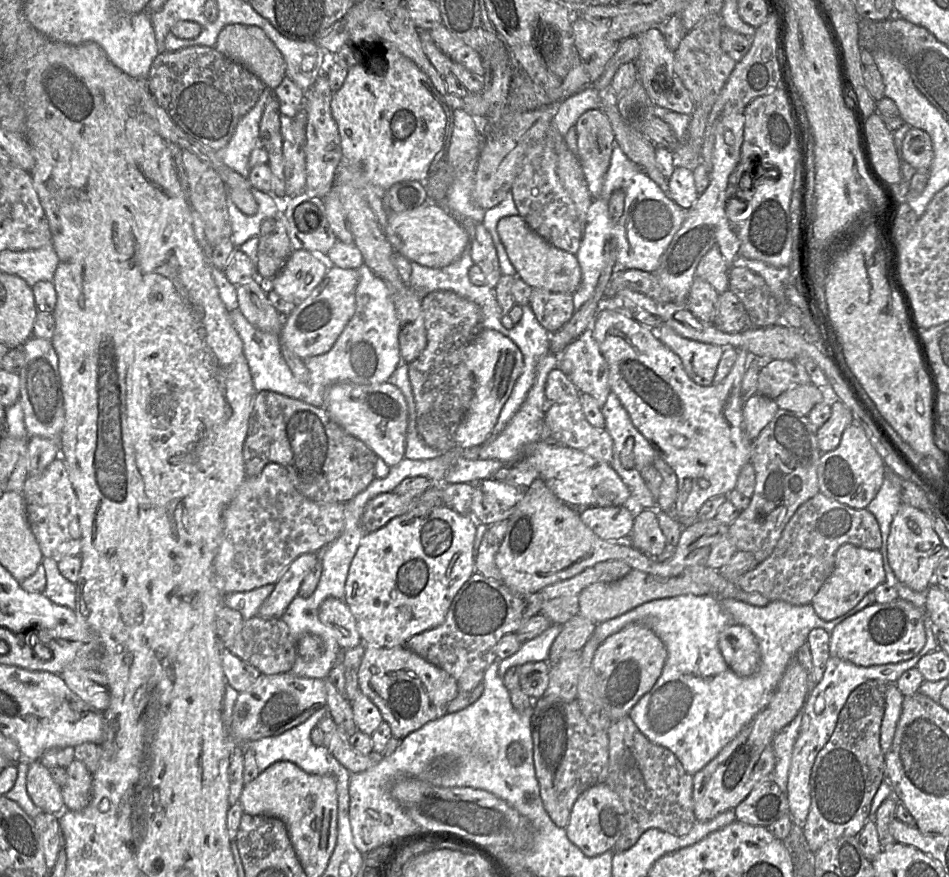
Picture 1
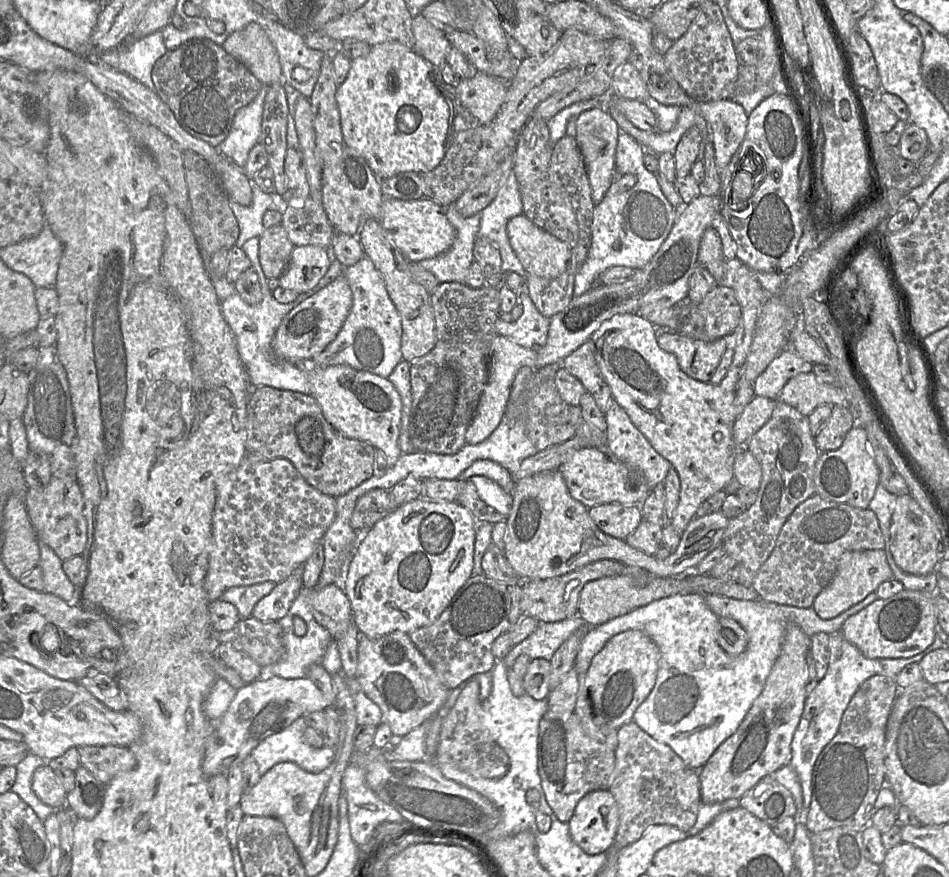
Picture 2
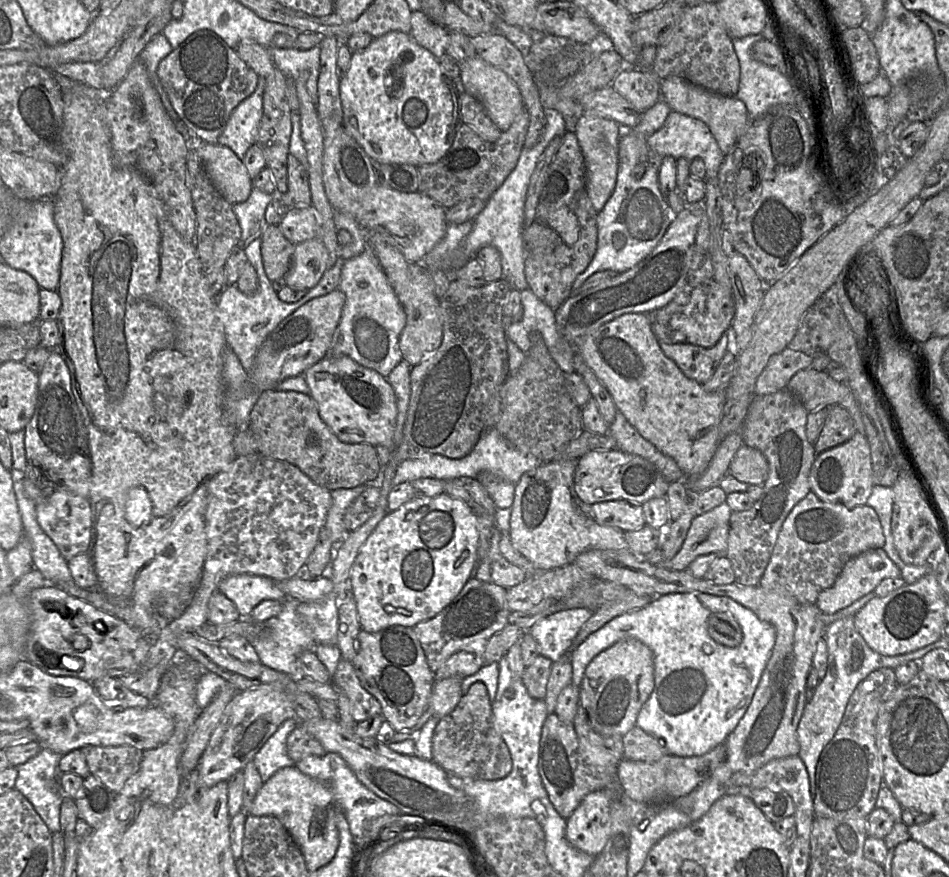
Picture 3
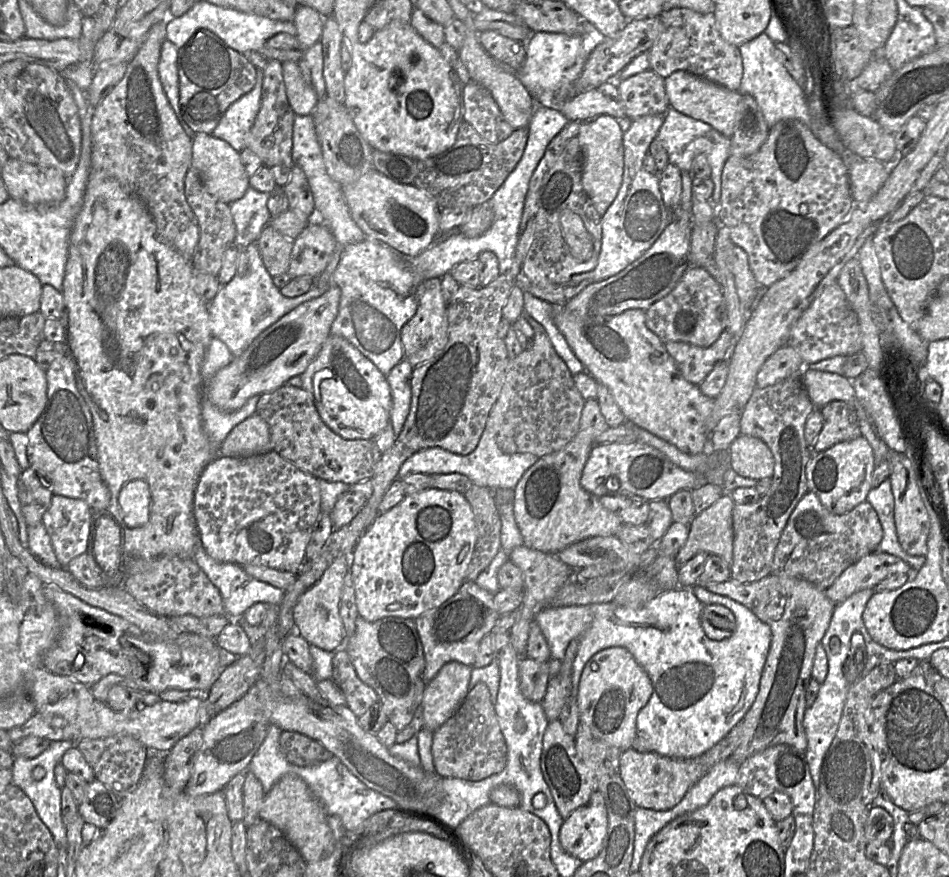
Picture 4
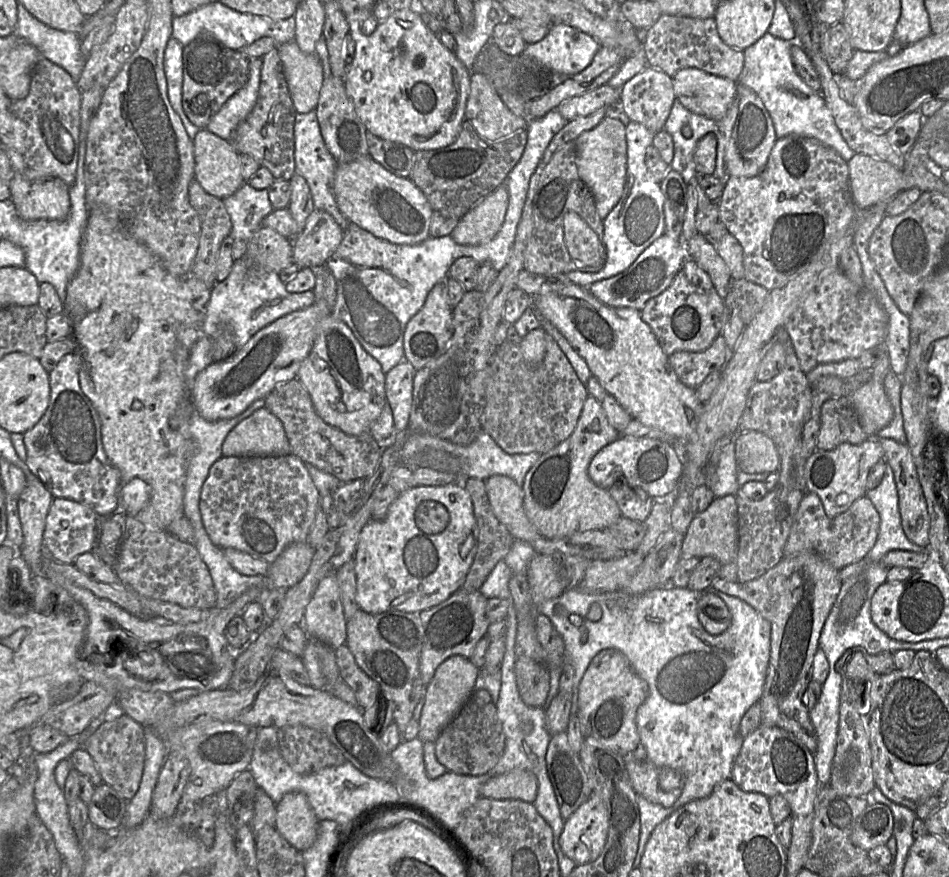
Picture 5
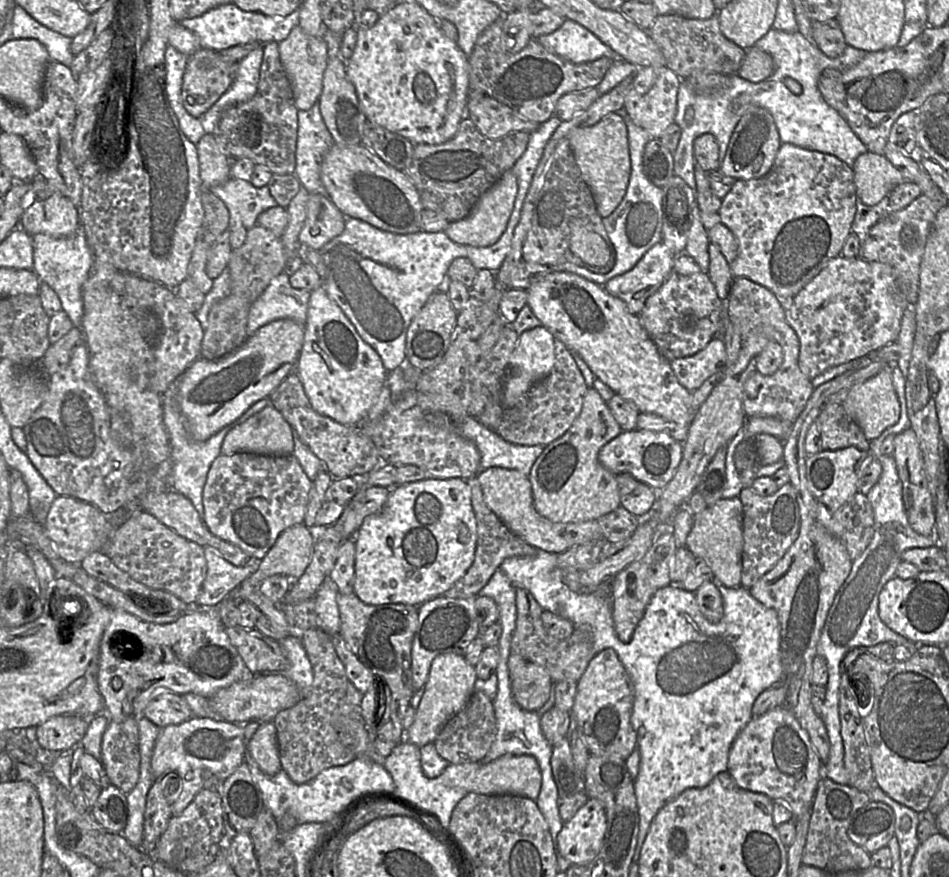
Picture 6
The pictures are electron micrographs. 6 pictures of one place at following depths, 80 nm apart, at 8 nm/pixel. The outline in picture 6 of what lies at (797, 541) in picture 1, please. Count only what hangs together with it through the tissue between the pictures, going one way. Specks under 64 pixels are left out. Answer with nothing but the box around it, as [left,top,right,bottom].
[816,491,875,561]

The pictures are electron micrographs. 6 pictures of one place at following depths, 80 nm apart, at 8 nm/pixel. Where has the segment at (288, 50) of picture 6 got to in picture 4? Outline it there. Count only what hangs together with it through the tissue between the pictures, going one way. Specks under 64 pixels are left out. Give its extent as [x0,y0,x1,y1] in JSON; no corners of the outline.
[282,61,319,115]

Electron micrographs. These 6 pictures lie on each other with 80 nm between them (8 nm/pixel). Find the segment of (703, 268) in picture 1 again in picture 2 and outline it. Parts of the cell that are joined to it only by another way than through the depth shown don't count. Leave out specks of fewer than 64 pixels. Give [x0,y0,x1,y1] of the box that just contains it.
[698,228,728,284]

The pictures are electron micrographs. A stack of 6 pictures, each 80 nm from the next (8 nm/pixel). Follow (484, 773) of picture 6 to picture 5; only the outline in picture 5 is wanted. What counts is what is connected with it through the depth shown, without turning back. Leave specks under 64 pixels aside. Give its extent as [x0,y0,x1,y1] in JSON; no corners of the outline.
[480,769,537,804]

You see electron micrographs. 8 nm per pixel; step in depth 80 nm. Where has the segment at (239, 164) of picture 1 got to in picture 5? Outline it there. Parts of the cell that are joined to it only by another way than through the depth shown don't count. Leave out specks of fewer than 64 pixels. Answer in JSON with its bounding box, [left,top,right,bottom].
[206,58,262,140]

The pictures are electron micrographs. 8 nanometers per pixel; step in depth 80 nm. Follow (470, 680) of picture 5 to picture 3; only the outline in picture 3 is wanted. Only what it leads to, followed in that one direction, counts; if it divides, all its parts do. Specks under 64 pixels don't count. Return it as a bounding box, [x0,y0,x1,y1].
[429,677,463,719]

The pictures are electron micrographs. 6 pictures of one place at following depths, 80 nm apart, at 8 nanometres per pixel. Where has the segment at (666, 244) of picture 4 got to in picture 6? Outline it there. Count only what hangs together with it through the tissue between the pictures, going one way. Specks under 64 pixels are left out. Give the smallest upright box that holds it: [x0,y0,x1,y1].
[603,241,676,315]

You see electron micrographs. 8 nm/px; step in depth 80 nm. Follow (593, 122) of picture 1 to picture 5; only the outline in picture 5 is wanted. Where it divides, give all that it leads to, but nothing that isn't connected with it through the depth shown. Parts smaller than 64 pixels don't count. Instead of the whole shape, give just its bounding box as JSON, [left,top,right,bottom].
[576,113,627,219]

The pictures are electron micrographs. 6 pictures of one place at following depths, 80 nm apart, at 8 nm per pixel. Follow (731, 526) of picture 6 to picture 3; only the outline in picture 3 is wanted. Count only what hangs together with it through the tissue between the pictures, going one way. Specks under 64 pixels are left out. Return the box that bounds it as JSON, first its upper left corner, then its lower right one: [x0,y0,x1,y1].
[664,502,731,571]

